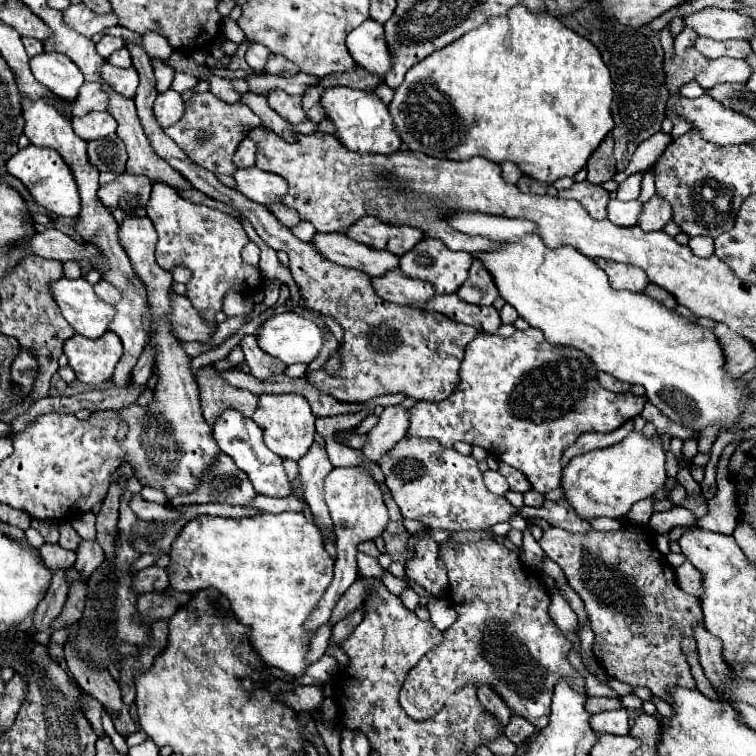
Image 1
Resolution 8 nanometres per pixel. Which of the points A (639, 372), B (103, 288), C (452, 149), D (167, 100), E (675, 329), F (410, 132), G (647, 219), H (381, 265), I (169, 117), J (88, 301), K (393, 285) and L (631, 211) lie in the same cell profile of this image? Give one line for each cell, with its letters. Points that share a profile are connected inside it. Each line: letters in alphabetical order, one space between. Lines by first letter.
A E
B
C F
D I
G
H
J
K
L

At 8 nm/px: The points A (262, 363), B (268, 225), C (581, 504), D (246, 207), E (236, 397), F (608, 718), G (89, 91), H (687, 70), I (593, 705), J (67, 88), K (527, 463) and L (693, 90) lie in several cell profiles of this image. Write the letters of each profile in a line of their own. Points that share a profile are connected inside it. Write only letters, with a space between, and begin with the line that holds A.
A
B D
C
E
F
G
H
I
J
K
L

